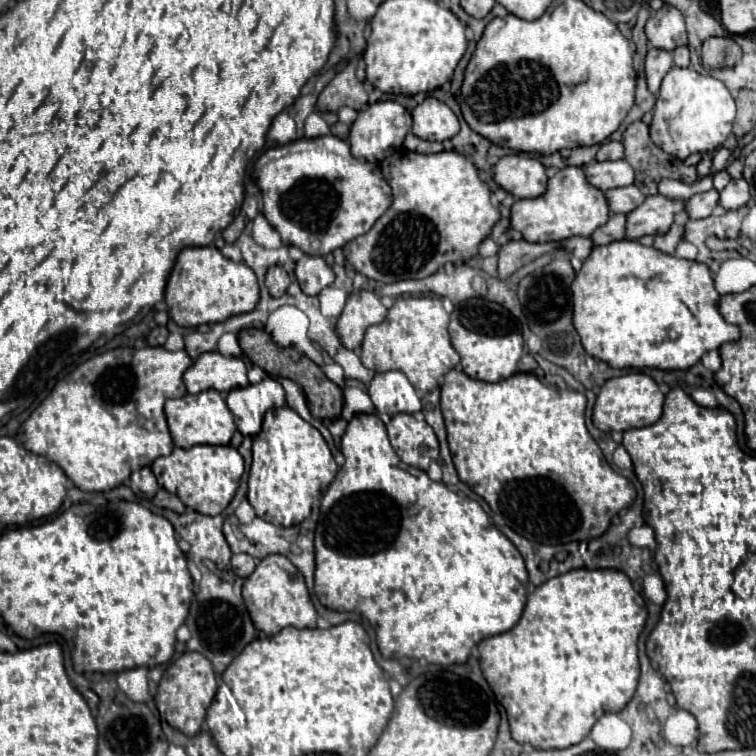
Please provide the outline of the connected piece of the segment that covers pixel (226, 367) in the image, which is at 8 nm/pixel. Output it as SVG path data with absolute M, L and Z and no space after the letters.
M206 352L184 372L184 384L190 394L198 394L204 390L230 392L234 388L246 388L250 382L242 358Z

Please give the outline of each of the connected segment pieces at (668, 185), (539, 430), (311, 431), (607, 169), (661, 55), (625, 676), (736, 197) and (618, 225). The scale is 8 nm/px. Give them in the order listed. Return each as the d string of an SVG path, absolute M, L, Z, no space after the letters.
M662 180L660 182L660 194L670 200L688 200L690 196L698 192L710 190L712 184L682 184L678 180Z
M454 368L444 376L444 384L442 384L442 392L440 392L440 408L446 420L446 430L448 430L448 444L452 450L452 460L458 472L458 478L468 484L478 496L482 496L488 506L492 508L494 514L500 514L506 518L508 526L518 532L520 536L528 538L530 542L540 542L540 544L568 544L568 542L582 542L582 540L592 540L602 536L608 526L610 520L624 508L628 508L634 498L636 498L636 490L632 486L632 482L628 478L624 478L622 474L614 472L610 468L610 464L606 462L602 450L598 448L598 444L594 442L594 438L590 436L590 432L586 430L586 396L576 392L576 390L554 390L550 386L544 386L534 374L526 374L526 372L518 372L512 374L508 380L500 380L500 382L482 382L476 378L470 378L468 374L464 374L462 370Z
M272 408L264 416L264 424L260 434L253 437L252 464L248 476L248 502L256 510L256 516L268 520L278 526L294 526L306 520L312 512L314 502L318 502L324 490L330 486L338 472L338 464L332 458L332 452L324 440L324 436L306 420L302 420L292 408Z
M616 160L616 162L590 162L584 166L586 180L594 184L594 188L606 192L610 188L618 186L630 186L634 182L634 170L626 160Z
M654 46L648 48L648 54L646 54L646 80L648 80L648 90L652 94L658 94L660 82L672 66L674 66L672 52L658 50Z
M576 568L576 570L570 570L566 574L560 574L556 578L550 578L548 582L544 582L542 586L538 586L530 596L528 596L528 602L526 602L526 608L522 612L522 618L518 620L518 624L510 630L510 632L504 632L504 634L498 634L498 636L490 636L490 638L484 638L480 644L478 644L478 652L480 652L480 668L484 672L484 678L486 682L490 684L496 700L506 708L506 714L508 714L508 722L510 722L510 730L512 730L512 738L520 744L530 744L532 748L540 748L540 750L548 750L548 748L568 748L568 746L574 746L578 742L582 742L594 722L608 714L608 712L620 712L628 702L630 698L634 696L634 690L638 686L638 676L640 676L640 662L638 662L638 636L644 628L644 622L648 618L648 610L644 612L644 598L632 588L632 582L630 578L624 574L624 572L618 572L618 570L610 570L610 568L604 568L604 570L588 570L588 568Z
M740 178L740 180L730 180L730 182L728 182L728 186L720 192L718 204L720 204L724 210L738 210L738 208L742 208L748 200L750 200L750 188L748 188L746 180Z
M612 214L610 220L602 226L596 228L590 234L590 240L598 246L598 244L610 244L616 240L624 240L626 238L626 216L624 214Z

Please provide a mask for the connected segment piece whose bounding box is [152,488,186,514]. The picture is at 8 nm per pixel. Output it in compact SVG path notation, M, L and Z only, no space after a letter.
M160 488L160 490L156 492L156 496L152 498L152 502L154 502L154 506L158 506L158 508L170 508L170 510L174 510L174 512L178 512L178 514L182 514L182 512L186 510L186 506L178 500L178 496L166 492L164 488Z

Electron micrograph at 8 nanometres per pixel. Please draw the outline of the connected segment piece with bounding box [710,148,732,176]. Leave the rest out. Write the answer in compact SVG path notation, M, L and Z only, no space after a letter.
M720 148L716 154L714 154L714 158L712 158L712 170L710 170L710 176L714 176L716 172L720 172L720 170L724 170L726 168L726 162L728 162L728 158L730 158L730 150L726 150L726 148Z

